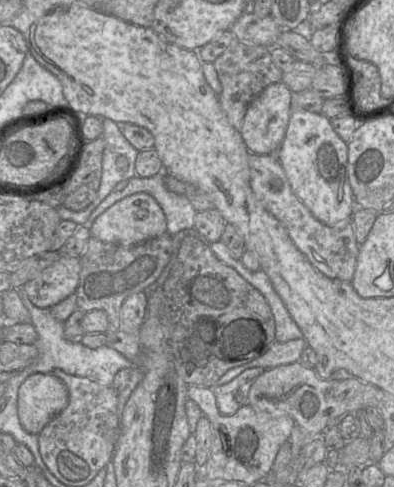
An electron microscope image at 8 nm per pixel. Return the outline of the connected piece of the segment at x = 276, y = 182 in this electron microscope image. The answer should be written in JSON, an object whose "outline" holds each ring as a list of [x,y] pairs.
{"outline":[[[249,153],[249,169],[250,186],[256,198],[283,224],[295,246],[308,261],[330,279],[351,282],[359,253],[352,219],[334,227],[318,221],[293,193],[285,172],[274,155]]]}

